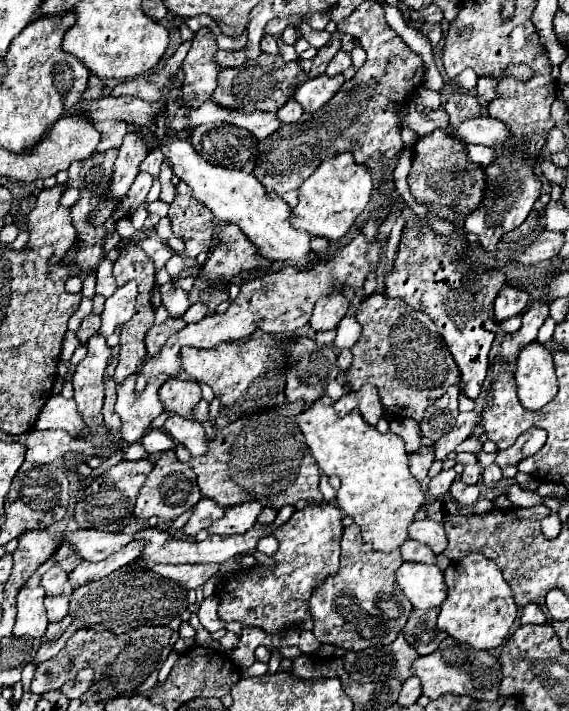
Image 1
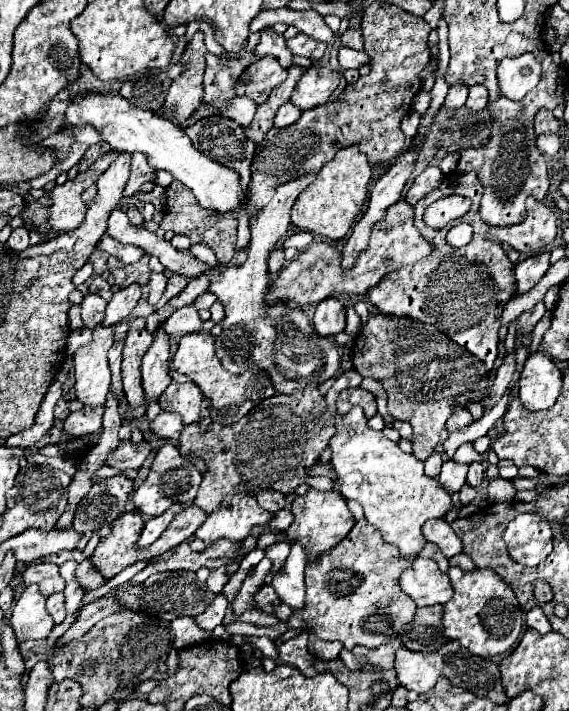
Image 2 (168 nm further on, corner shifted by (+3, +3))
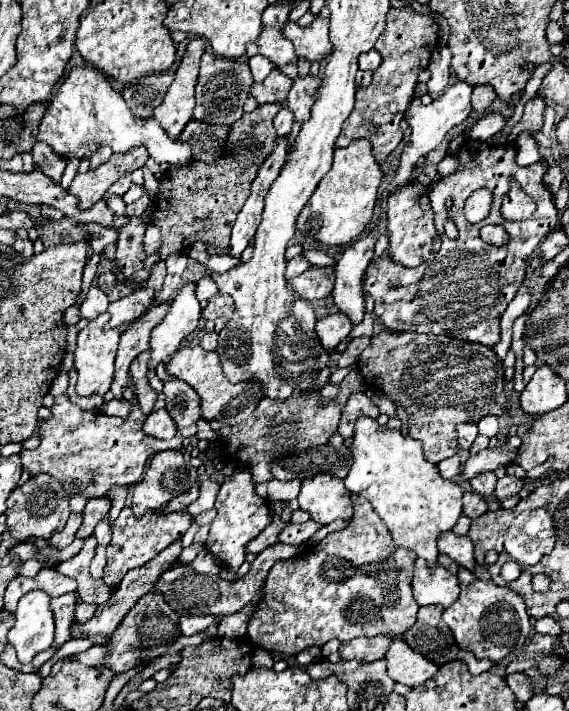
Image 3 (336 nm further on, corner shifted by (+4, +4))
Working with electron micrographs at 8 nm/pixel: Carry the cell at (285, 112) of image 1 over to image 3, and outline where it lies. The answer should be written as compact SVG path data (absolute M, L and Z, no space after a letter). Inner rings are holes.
M287 108L279 110L279 114L275 116L275 130L277 130L277 134L279 136L287 136L291 132L291 126L293 126L293 114Z

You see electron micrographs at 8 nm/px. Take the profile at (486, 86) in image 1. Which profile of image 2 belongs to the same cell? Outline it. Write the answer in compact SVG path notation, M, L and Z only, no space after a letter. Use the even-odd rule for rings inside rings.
M472 85L466 107L472 111L480 111L486 107L486 103L488 103L488 91L482 85Z

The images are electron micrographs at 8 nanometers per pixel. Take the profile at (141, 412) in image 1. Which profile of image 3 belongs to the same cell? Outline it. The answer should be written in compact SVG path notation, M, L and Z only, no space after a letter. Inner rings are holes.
M185 282L179 288L177 296L173 298L173 304L163 322L157 328L153 328L149 348L151 368L155 368L165 358L173 356L179 350L181 342L187 338L187 334L191 334L197 328L201 320L201 306L199 300L195 298L195 288L197 288L195 282Z

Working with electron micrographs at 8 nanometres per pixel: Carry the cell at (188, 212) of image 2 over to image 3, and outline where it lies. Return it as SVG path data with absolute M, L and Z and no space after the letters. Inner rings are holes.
M263 104L257 110L243 114L237 124L229 130L225 156L217 164L191 164L189 168L169 168L159 182L157 202L153 202L153 214L157 212L153 224L161 230L159 254L145 260L145 270L151 270L157 260L165 260L169 254L185 252L195 242L211 242L217 248L227 248L231 228L245 200L249 198L249 188L257 176L259 166L265 156L273 150L277 142L277 132L273 128L275 114L283 104Z

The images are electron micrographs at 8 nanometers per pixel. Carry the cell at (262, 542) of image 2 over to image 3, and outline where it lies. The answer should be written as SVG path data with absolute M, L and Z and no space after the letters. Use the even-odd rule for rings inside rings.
M307 520L307 522L303 522L303 524L289 524L289 526L279 534L279 538L281 538L281 542L285 542L285 544L303 544L303 542L307 542L319 528L321 528L321 524L317 524L315 520Z

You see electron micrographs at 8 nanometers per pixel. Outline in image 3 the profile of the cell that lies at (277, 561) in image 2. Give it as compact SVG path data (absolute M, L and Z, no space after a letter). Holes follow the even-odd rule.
M357 498L353 502L353 520L345 530L327 534L319 544L303 550L291 560L277 562L271 568L263 602L249 618L247 636L255 646L287 656L295 656L309 646L323 646L331 638L337 638L341 642L349 642L359 636L371 638L381 634L397 638L409 630L419 610L419 604L413 600L411 590L415 558L417 556L413 550L393 544L389 530L373 512L371 504L365 498Z

